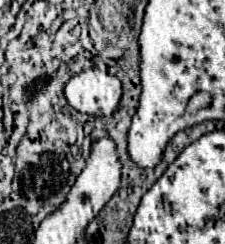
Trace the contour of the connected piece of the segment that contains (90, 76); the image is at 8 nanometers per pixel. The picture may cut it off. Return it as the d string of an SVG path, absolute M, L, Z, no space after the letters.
M98 68L72 76L64 88L64 96L72 108L82 114L110 116L122 98L122 82Z

